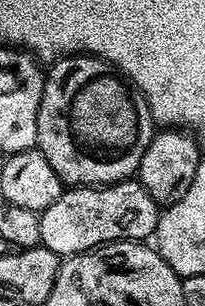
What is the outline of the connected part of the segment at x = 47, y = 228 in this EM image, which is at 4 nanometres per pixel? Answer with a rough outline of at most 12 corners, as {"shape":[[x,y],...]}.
{"shape":[[136,178],[72,186],[40,213],[67,258],[144,242],[161,209]]}

